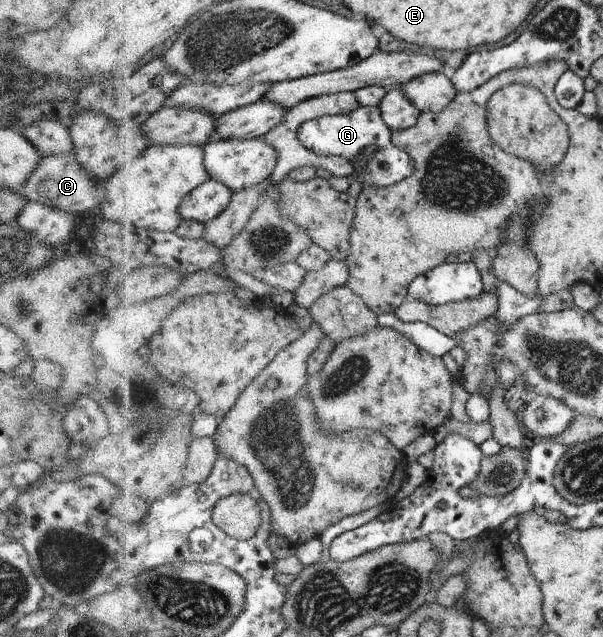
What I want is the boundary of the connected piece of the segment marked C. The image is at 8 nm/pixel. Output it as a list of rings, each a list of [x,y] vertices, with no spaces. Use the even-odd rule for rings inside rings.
[[[71,152],[41,157],[35,170],[31,172],[28,180],[20,186],[17,192],[28,202],[40,202],[45,206],[76,215],[100,204],[105,199],[106,189],[105,183],[99,185],[74,159],[74,154]]]

